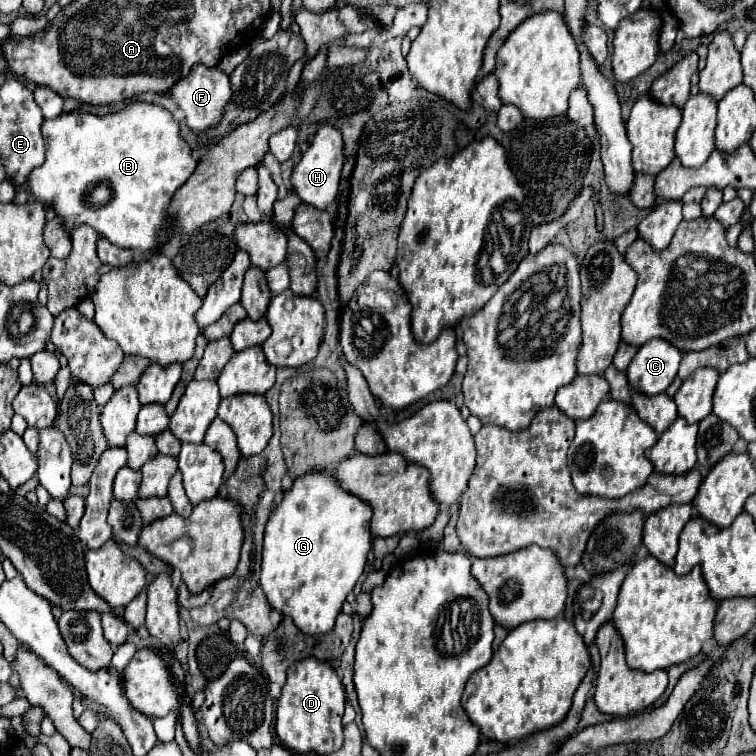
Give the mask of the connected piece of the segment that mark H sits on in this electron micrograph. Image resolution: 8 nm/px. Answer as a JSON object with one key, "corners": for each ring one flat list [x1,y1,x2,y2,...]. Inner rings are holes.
{"corners":[[322,124,318,128,312,144,308,146,308,150,302,154,300,162,292,170,292,188,304,204,312,204,314,208,324,210,336,202,338,192,340,192,340,172,342,172,342,162,344,162,342,146,344,146,342,136,336,128,328,124]]}

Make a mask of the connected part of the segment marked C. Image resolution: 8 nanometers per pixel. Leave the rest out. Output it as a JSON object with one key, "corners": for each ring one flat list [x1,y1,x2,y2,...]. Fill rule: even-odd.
{"corners":[[654,338,640,346,632,364,626,370,628,382,632,388,640,390,646,396,656,396,666,392,672,380,678,374,680,350,662,338]]}

